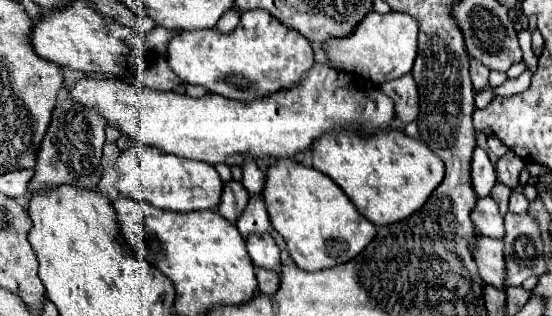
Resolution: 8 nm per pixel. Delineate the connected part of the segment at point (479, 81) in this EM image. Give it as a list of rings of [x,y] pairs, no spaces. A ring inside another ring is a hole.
[[[470,57],[470,77],[472,77],[472,85],[476,91],[480,91],[488,85],[488,73],[490,71],[482,63],[478,63],[478,59]]]

